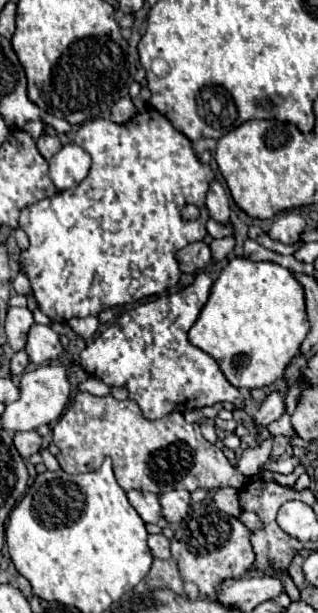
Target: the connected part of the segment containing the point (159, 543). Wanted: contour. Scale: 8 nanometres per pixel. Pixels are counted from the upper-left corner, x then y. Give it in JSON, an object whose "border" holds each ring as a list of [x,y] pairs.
{"border":[[[149,535],[147,539],[147,545],[151,549],[151,553],[157,557],[157,559],[169,559],[171,557],[171,551],[169,551],[169,539],[165,535]]]}

